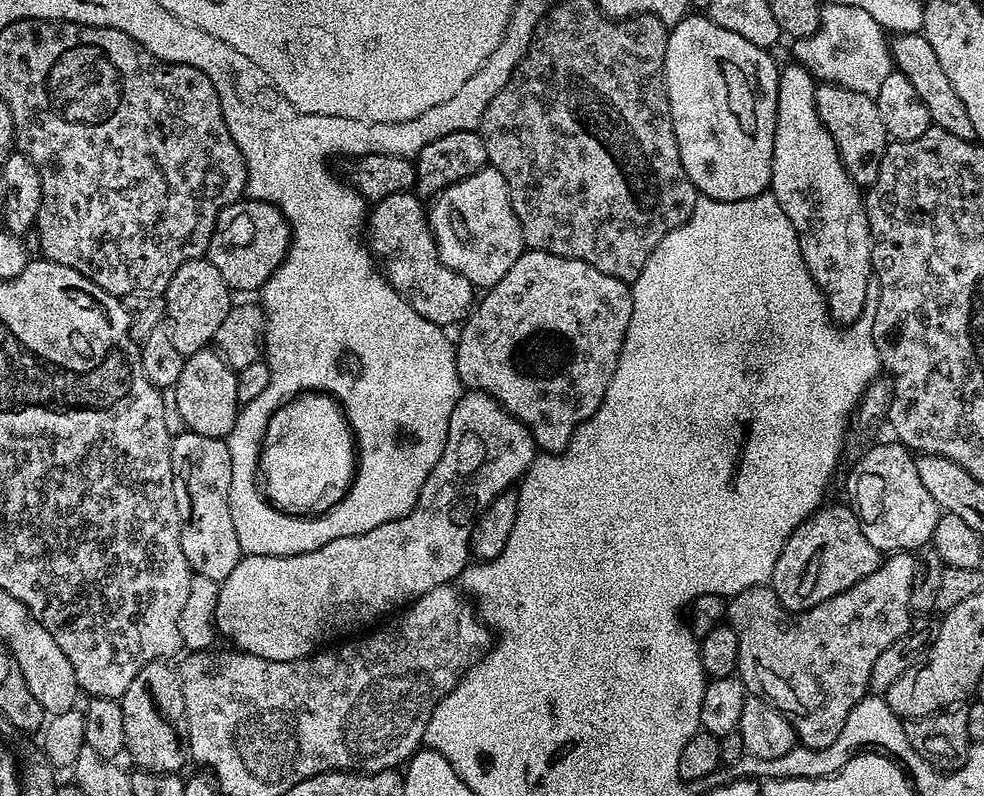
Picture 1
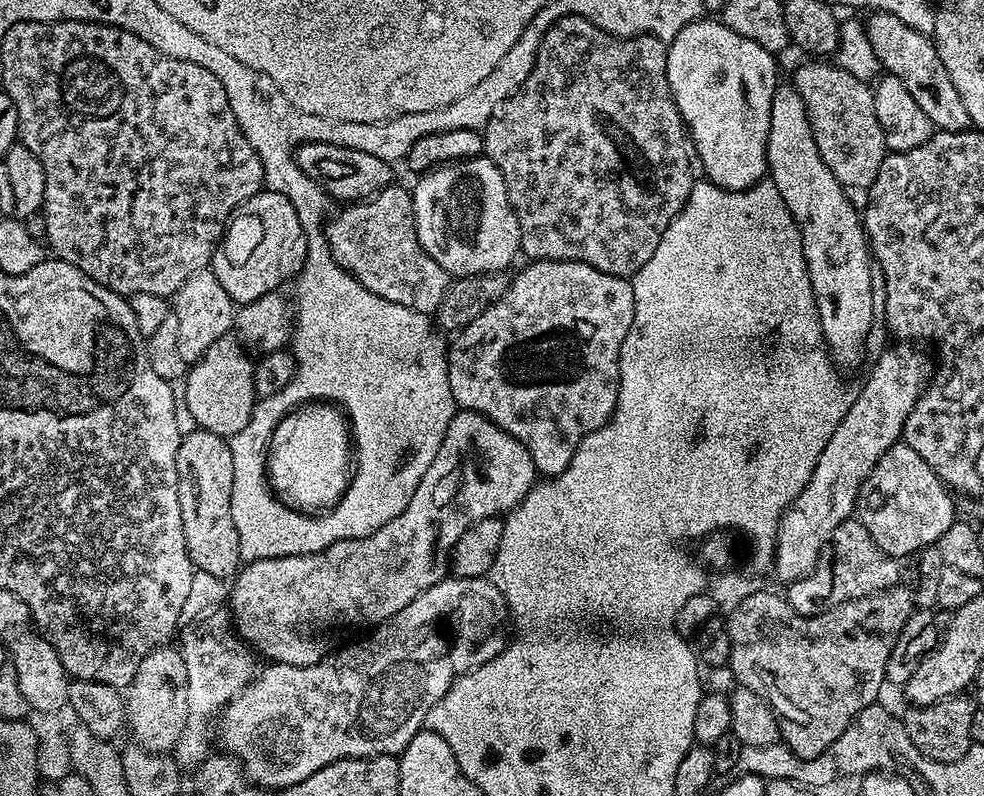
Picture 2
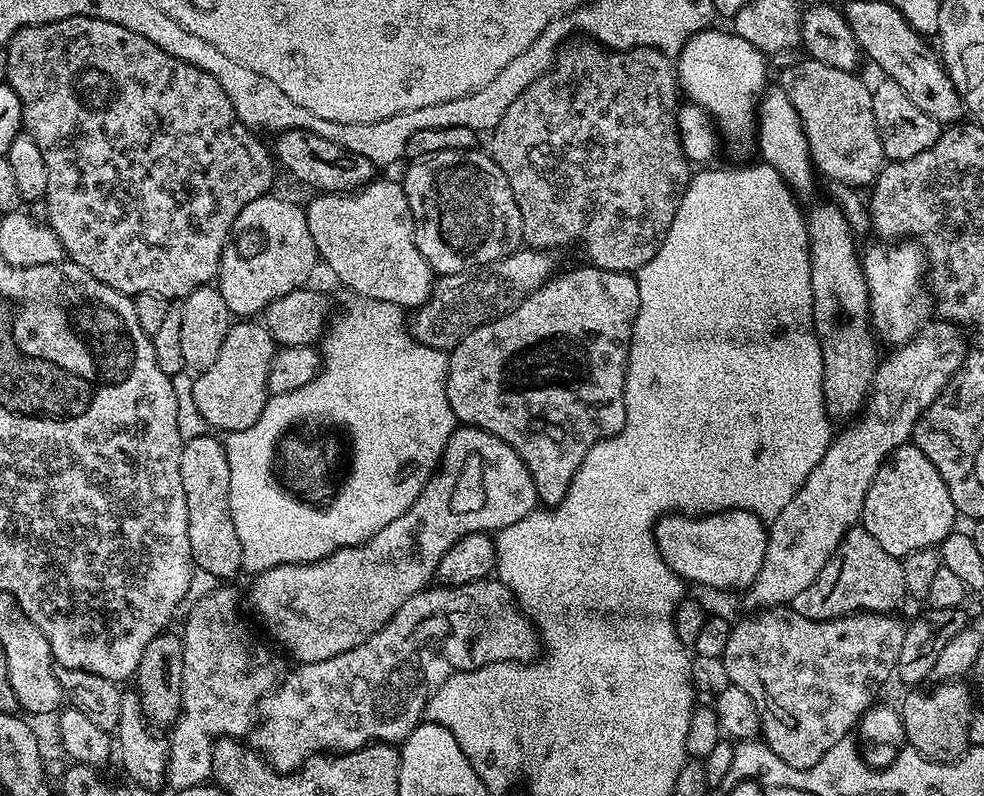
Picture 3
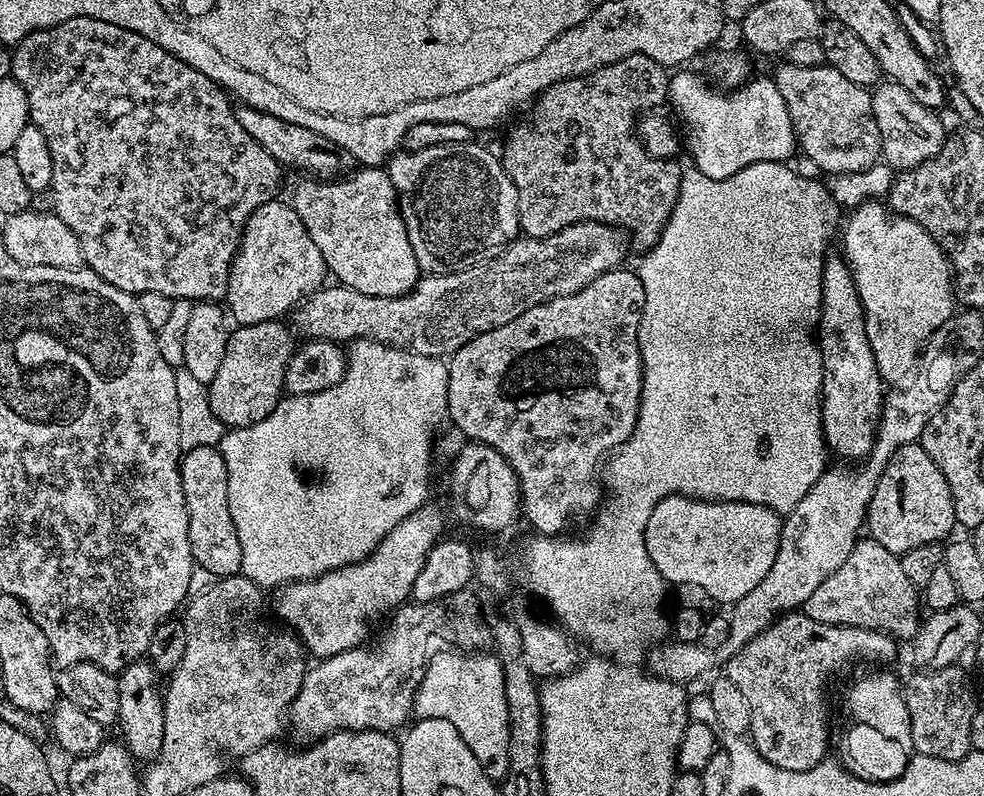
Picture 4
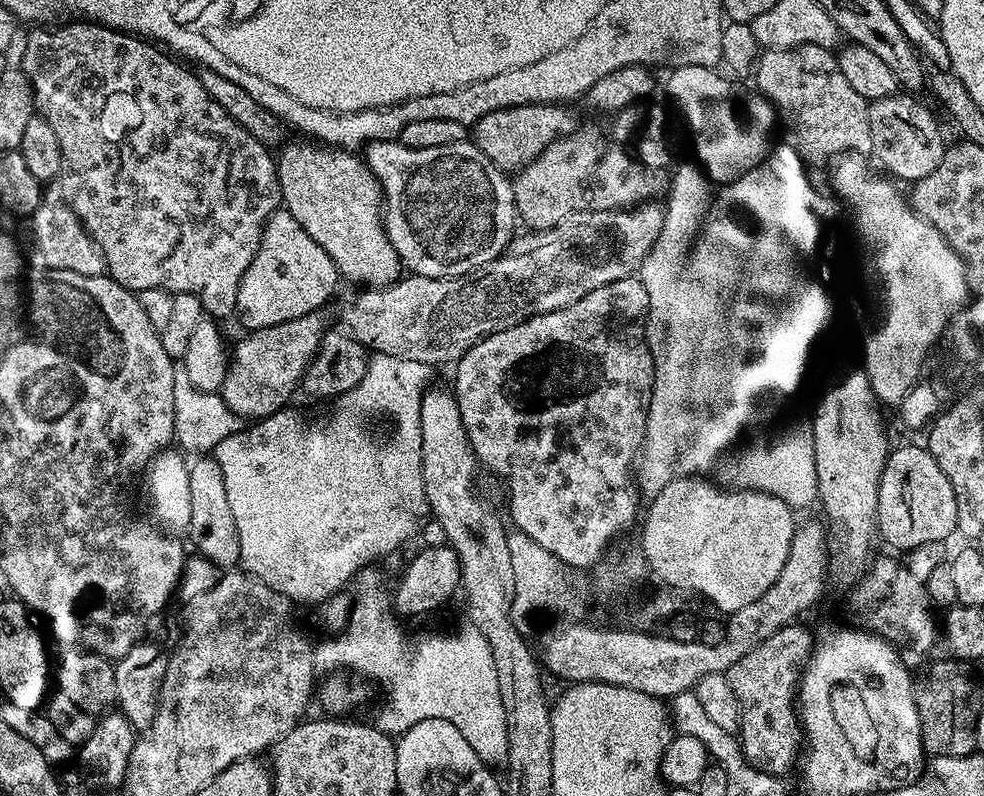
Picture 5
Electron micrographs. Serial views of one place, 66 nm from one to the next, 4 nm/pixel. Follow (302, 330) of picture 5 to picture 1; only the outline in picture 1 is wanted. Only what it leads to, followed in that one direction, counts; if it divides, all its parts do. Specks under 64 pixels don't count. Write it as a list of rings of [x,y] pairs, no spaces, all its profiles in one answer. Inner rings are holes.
[[[211,347],[186,357],[182,374],[178,374],[174,395],[176,412],[184,423],[181,425],[194,434],[206,434],[206,438],[227,438],[236,421],[236,414],[242,407],[238,402],[236,372],[220,357],[219,352]]]

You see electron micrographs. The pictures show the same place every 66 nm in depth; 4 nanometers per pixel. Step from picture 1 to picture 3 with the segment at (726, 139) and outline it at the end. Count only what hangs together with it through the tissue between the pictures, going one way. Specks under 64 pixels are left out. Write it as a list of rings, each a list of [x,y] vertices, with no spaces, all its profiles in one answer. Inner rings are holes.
[[[709,30],[694,34],[682,46],[682,50],[675,57],[674,67],[678,77],[679,87],[691,103],[697,104],[704,112],[712,117],[713,125],[718,129],[719,135],[724,136],[732,144],[744,148],[748,143],[755,141],[758,136],[758,105],[766,91],[768,68],[764,65],[765,53],[759,52],[746,38],[737,36],[731,30],[716,32]]]

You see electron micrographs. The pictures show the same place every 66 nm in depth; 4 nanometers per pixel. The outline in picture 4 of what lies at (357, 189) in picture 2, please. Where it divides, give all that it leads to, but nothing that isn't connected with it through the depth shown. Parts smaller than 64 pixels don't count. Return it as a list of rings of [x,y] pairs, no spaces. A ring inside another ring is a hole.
[[[237,103],[235,110],[242,130],[246,130],[246,134],[250,134],[250,138],[254,138],[254,142],[258,142],[258,146],[262,146],[262,150],[266,150],[266,154],[270,154],[270,158],[279,162],[281,169],[293,168],[296,172],[304,171],[304,174],[309,177],[322,181],[339,180],[341,176],[347,176],[357,167],[358,162],[354,158],[354,154],[350,154],[350,150],[342,150],[342,146],[330,142],[330,138],[325,138],[323,134],[318,134],[314,130],[306,130],[306,126],[297,126],[294,122],[282,122],[282,118],[274,118],[274,114],[265,114],[262,110],[254,110],[254,106],[249,104]]]

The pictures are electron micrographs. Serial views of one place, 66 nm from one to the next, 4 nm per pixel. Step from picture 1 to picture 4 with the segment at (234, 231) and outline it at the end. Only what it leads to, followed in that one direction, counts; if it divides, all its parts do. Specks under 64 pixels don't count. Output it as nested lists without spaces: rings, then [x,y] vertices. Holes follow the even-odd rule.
[[[277,198],[258,206],[244,227],[244,237],[240,239],[240,248],[236,251],[228,275],[226,297],[227,311],[231,319],[232,316],[236,319],[237,325],[270,322],[287,317],[301,300],[311,296],[325,283],[326,269],[322,254],[318,254],[318,246],[314,246],[310,234],[306,234],[306,226],[302,226],[302,218],[298,218],[291,203],[284,201],[283,204],[282,200]]]

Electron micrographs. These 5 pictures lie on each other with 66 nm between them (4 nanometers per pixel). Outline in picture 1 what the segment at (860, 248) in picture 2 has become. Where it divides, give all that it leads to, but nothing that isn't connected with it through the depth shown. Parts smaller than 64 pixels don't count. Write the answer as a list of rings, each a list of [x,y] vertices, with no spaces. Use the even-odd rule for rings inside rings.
[[[796,62],[790,63],[791,65],[787,69],[786,67],[780,73],[780,85],[778,86],[778,106],[776,107],[776,129],[774,130],[774,158],[772,159],[772,182],[770,185],[770,195],[773,196],[774,199],[778,202],[778,206],[782,206],[782,210],[786,214],[786,218],[790,218],[790,222],[794,226],[794,230],[798,234],[798,242],[800,243],[800,249],[802,250],[802,258],[806,262],[806,266],[808,267],[808,273],[814,278],[814,282],[820,288],[820,293],[824,295],[824,301],[828,304],[828,312],[832,315],[833,320],[836,321],[837,324],[841,326],[847,326],[849,324],[853,324],[859,316],[864,315],[864,309],[869,307],[870,300],[868,300],[868,288],[870,292],[870,285],[874,280],[874,273],[872,271],[872,235],[870,234],[870,226],[868,225],[868,215],[866,214],[866,210],[864,209],[864,196],[862,195],[861,185],[856,184],[852,180],[852,175],[848,173],[847,170],[844,169],[844,163],[842,162],[842,158],[838,154],[838,146],[834,142],[834,138],[830,133],[826,130],[826,126],[820,120],[820,115],[818,114],[818,110],[816,109],[816,90],[818,87],[817,81],[814,79],[812,73],[810,73],[806,68],[800,66],[800,64]]]

